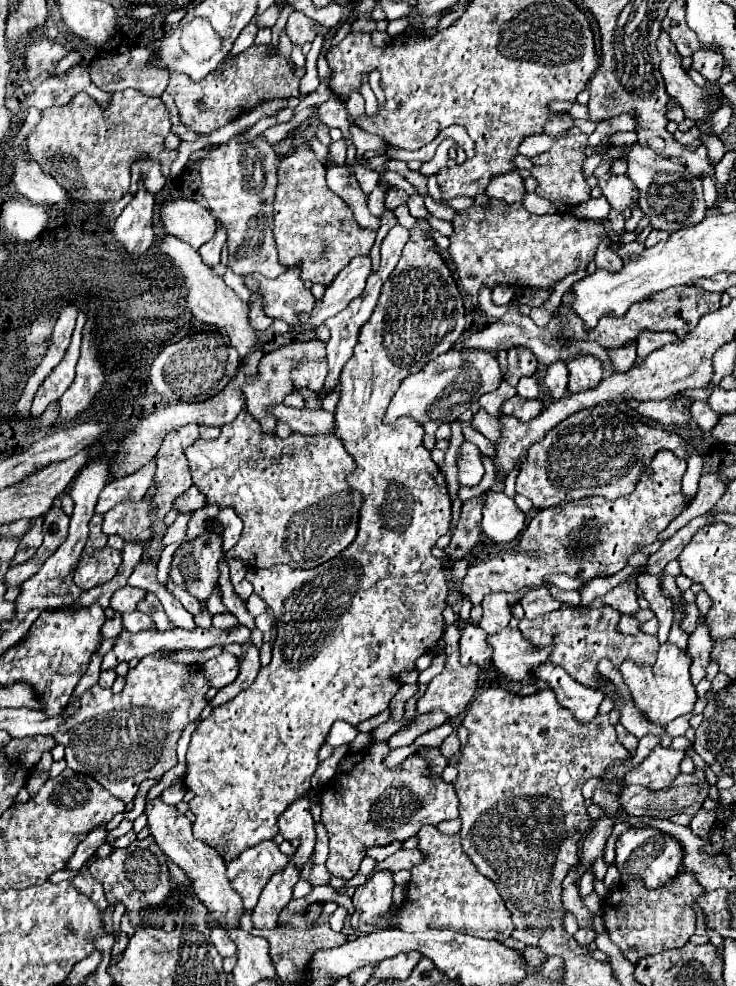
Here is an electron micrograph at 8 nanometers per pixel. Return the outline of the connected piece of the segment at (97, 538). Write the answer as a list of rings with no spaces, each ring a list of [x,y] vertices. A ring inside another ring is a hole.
[[[94,514],[90,520],[90,536],[86,540],[84,552],[90,556],[94,550],[104,548],[106,540],[108,540],[108,536],[102,532],[102,514]]]

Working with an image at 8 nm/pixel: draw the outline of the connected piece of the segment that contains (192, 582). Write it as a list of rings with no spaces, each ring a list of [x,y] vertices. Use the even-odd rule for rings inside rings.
[[[204,532],[198,538],[178,546],[170,566],[170,578],[174,584],[186,588],[192,596],[206,602],[220,576],[220,546],[222,538],[216,532]]]

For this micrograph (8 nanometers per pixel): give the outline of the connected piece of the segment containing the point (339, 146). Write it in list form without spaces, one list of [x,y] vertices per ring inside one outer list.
[[[344,140],[332,142],[330,144],[330,156],[332,156],[332,162],[336,166],[344,166],[346,164],[346,142]]]

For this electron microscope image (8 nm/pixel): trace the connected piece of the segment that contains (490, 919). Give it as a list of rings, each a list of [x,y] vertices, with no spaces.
[[[424,826],[418,832],[418,850],[422,850],[426,854],[426,860],[420,862],[418,866],[412,868],[412,878],[408,882],[408,890],[406,890],[406,900],[400,908],[400,928],[408,930],[408,932],[426,932],[426,928],[446,928],[446,930],[454,930],[454,932],[466,932],[466,934],[474,934],[478,938],[500,938],[502,942],[510,936],[510,932],[514,930],[514,924],[510,920],[508,908],[504,906],[504,900],[500,896],[500,892],[496,890],[494,882],[486,876],[482,876],[476,866],[472,864],[472,860],[468,860],[468,856],[462,852],[460,848],[460,836],[444,836],[436,830],[436,826]]]

